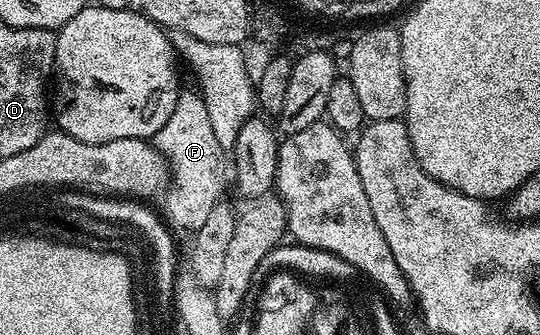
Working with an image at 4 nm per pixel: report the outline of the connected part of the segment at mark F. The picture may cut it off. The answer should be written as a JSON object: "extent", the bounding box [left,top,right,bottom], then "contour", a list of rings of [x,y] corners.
{"extent":[151,90,224,233],"contour":[[[182,90],[175,101],[175,109],[171,109],[171,117],[167,117],[163,129],[159,129],[151,141],[169,164],[170,187],[163,197],[164,216],[175,229],[177,227],[186,233],[195,232],[220,202],[223,191],[221,167],[224,154],[215,138],[202,96],[196,90]]]}

